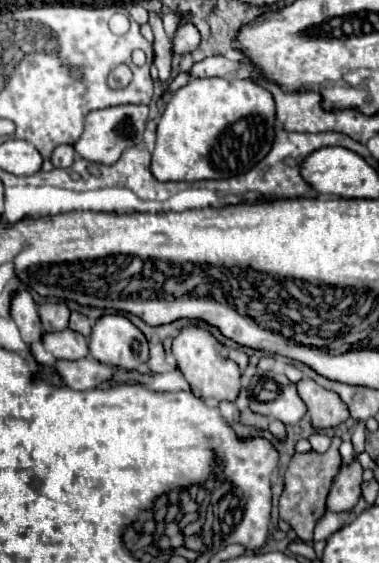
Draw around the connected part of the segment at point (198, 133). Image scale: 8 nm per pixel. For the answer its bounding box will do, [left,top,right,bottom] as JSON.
[150,79,274,181]

